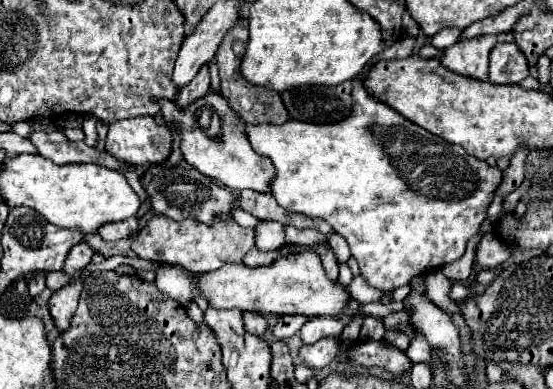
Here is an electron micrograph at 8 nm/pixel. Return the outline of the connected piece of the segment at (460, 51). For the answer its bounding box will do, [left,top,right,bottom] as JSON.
[438,30,514,80]

